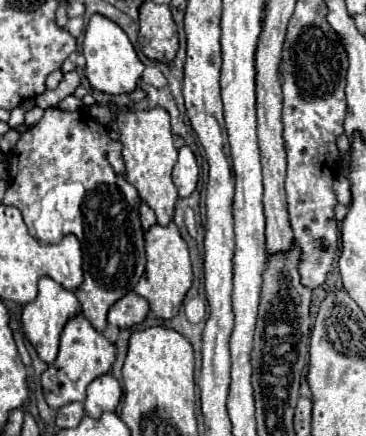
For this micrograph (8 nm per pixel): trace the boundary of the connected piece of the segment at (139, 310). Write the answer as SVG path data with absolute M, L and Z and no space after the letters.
M130 291L122 299L118 299L108 311L108 323L114 327L132 327L146 319L148 315L148 301L138 293Z

